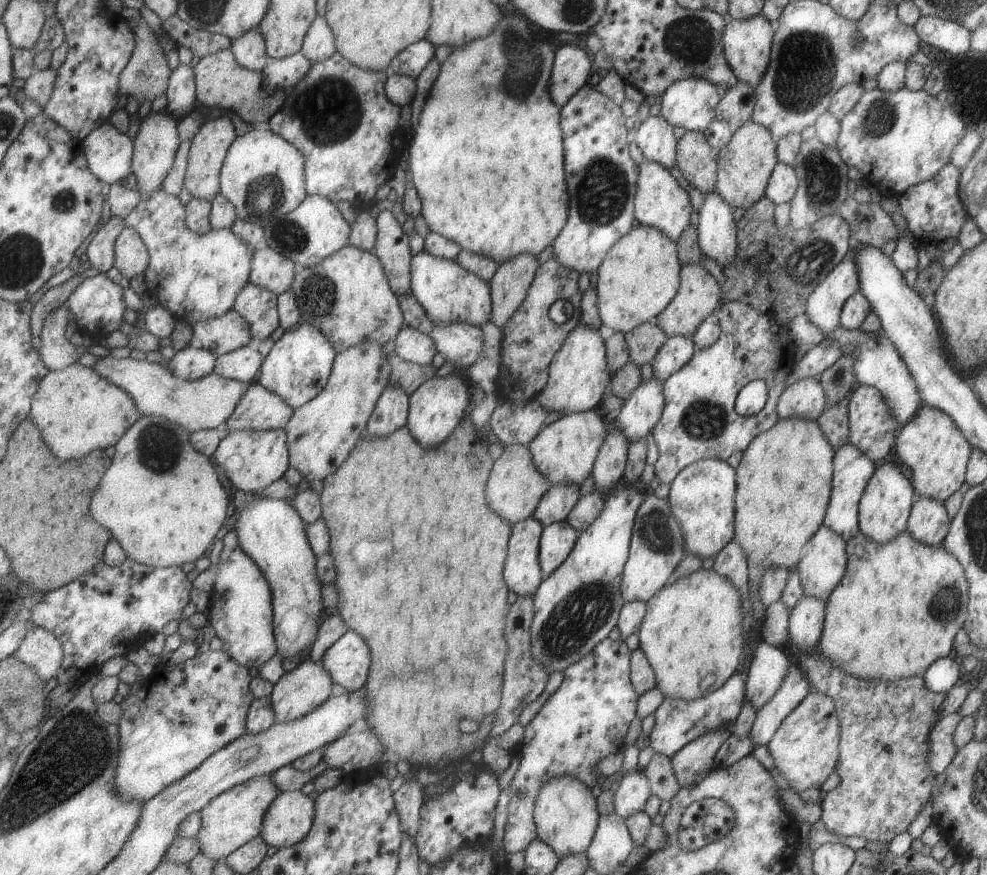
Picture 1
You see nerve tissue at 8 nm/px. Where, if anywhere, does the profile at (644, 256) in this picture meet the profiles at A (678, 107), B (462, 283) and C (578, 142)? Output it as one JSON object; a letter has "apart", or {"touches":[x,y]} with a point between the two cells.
{"A":"apart","B":"apart","C":{"touches":[612,245]}}

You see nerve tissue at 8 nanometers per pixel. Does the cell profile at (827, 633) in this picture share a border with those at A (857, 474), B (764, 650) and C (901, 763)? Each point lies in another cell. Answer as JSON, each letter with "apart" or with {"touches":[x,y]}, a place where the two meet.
{"A":{"touches":[852,535]},"B":"apart","C":{"touches":[861,678]}}

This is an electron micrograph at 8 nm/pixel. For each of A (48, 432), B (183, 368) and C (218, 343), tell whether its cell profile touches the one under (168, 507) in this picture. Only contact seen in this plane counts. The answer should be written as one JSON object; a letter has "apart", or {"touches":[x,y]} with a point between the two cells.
{"A":{"touches":[127,430]},"B":"apart","C":"apart"}

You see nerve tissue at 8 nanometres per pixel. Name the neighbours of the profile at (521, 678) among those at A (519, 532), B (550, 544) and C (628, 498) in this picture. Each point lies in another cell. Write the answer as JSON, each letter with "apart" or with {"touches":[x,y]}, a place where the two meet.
{"A":{"touches":[524,595]},"B":"apart","C":{"touches":[529,639]}}

